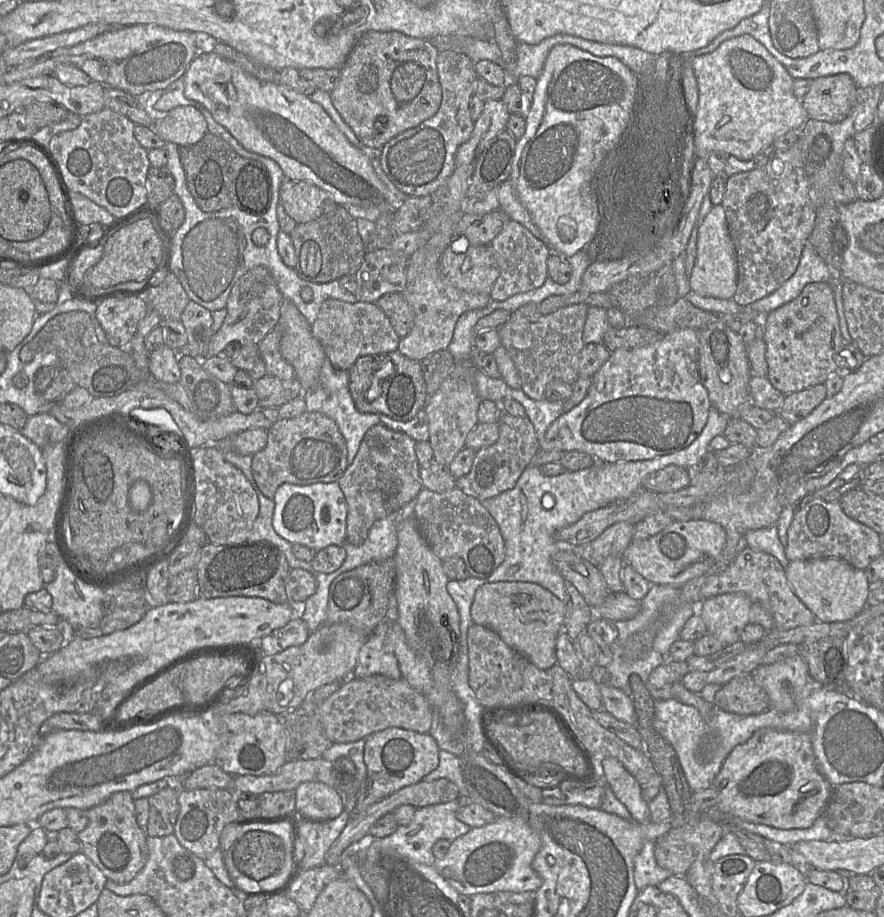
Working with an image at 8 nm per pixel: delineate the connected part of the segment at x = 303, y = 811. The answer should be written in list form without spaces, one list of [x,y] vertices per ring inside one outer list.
[[[305,782],[295,790],[298,818],[327,821],[338,817],[344,811],[340,794],[321,782]]]

